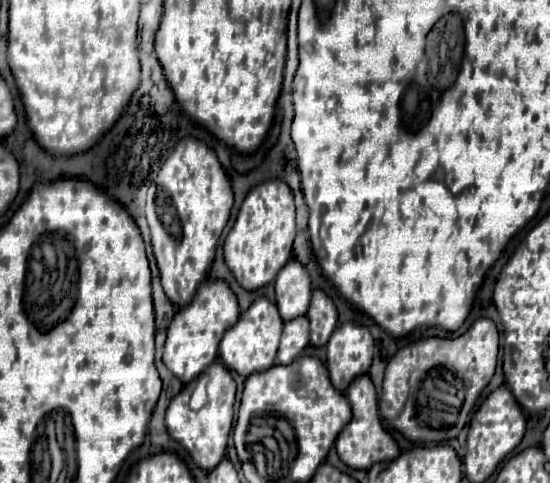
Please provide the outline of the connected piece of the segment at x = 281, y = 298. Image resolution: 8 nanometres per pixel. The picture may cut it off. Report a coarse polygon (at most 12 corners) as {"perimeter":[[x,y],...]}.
{"perimeter":[[292,258],[278,272],[276,304],[284,320],[306,314],[310,274]]}

